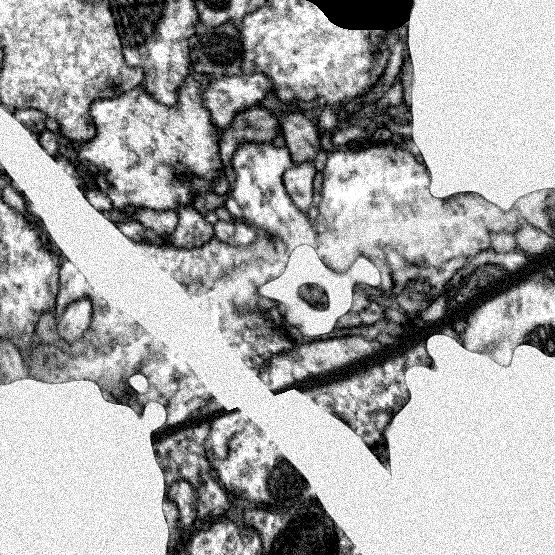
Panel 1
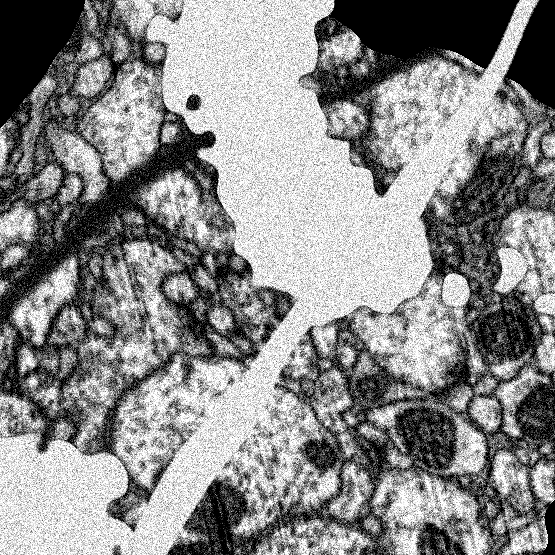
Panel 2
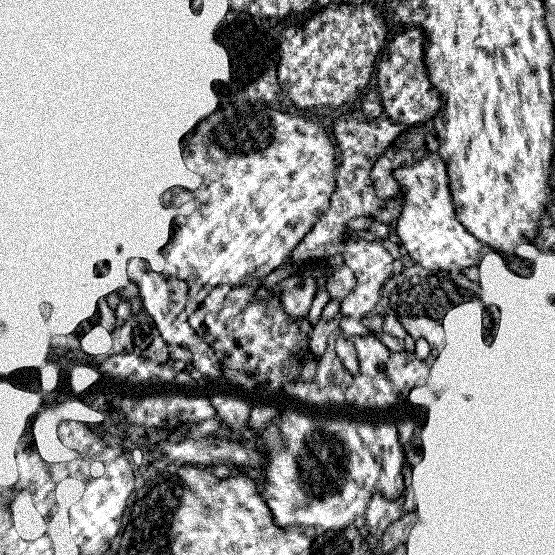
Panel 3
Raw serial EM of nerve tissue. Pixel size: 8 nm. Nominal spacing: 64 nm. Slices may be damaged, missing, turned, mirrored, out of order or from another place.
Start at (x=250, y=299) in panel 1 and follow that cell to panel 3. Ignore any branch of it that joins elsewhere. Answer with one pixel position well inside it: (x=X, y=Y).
(x=339, y=279)

